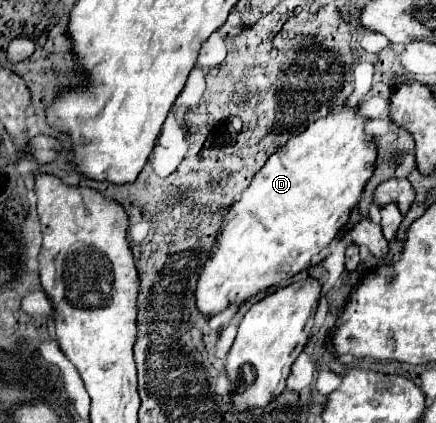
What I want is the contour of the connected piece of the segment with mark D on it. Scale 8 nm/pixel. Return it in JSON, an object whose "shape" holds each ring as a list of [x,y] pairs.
{"shape":[[[341,106],[341,110],[327,114],[323,120],[315,120],[303,132],[287,140],[283,148],[265,162],[265,166],[253,176],[249,188],[229,208],[217,238],[217,250],[207,260],[199,276],[199,292],[195,290],[197,308],[205,316],[215,316],[229,306],[229,302],[245,302],[257,292],[283,284],[303,268],[311,264],[311,258],[319,254],[349,222],[353,208],[361,202],[367,180],[373,176],[377,160],[377,144],[363,130],[367,118],[361,116],[355,106]]]}

